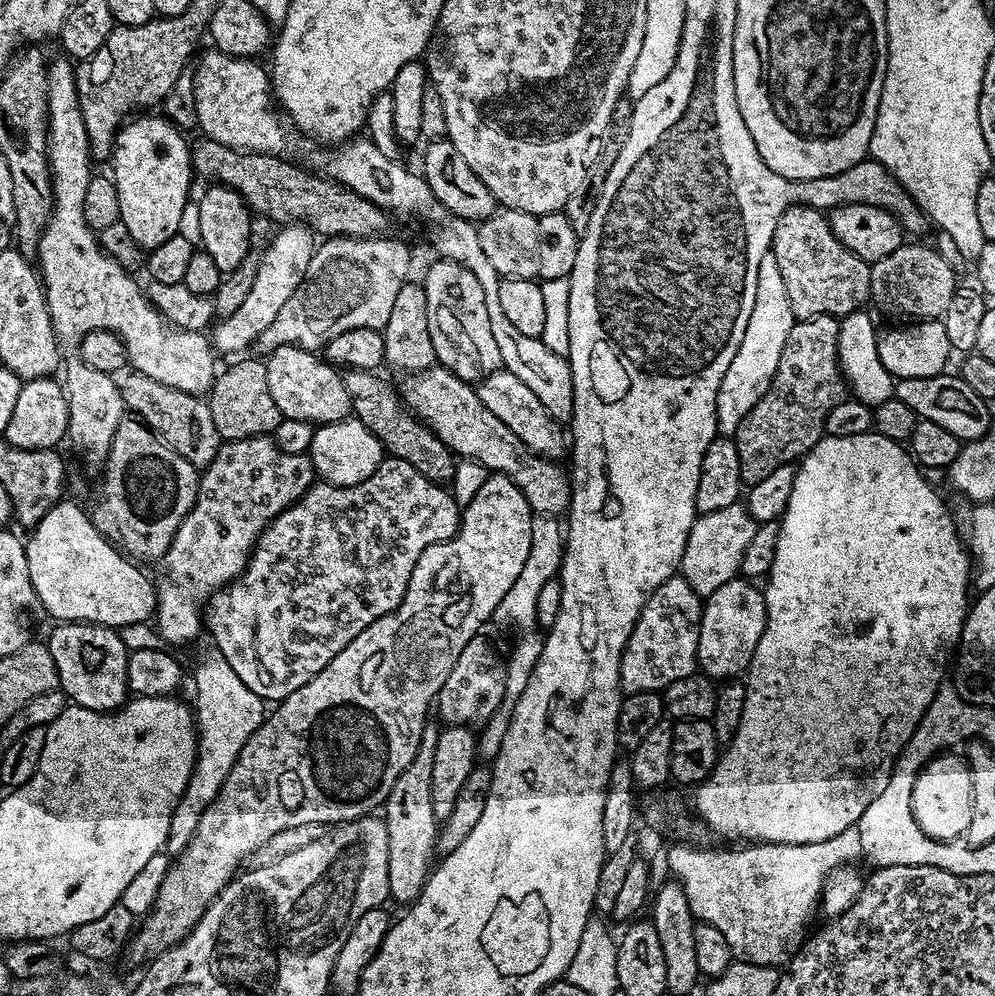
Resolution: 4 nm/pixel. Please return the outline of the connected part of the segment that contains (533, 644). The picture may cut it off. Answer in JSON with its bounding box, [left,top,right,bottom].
[478,516,565,761]

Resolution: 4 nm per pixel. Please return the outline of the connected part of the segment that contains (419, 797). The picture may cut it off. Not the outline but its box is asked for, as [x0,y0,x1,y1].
[382,723,440,906]

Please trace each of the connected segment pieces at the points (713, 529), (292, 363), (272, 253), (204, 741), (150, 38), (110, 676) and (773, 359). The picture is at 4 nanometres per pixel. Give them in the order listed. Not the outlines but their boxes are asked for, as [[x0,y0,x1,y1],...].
[[679,502,756,598],[266,344,352,426],[210,222,314,353],[164,648,266,858],[75,2,211,161],[46,623,129,712],[716,250,793,437]]

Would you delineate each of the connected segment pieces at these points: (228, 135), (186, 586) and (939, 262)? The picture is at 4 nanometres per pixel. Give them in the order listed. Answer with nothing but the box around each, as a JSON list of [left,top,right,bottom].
[[194,50,574,422],[154,435,316,646],[870,243,958,321]]

